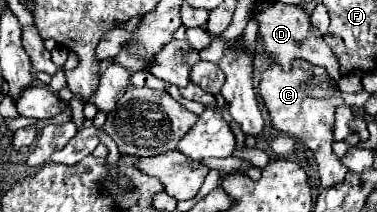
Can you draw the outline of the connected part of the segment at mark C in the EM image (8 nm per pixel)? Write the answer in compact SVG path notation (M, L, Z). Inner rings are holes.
M295 60L289 72L283 72L277 66L277 76L271 78L271 66L261 74L259 82L259 96L263 98L271 117L271 124L279 132L287 136L295 136L307 148L313 150L317 166L319 166L319 180L321 188L329 188L335 182L341 182L347 174L343 168L341 158L333 152L333 124L335 124L335 110L339 106L339 86L335 80L327 76L327 70L313 66L305 60Z

